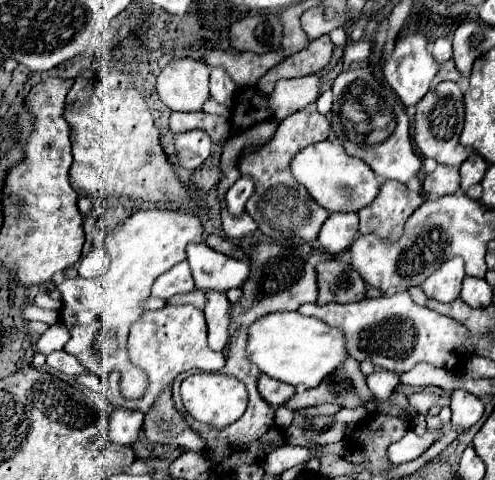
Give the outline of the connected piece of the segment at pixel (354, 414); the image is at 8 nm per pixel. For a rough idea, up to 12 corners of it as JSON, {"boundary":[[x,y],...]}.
{"boundary":[[341,408],[331,416],[331,424],[359,422],[365,408]]}

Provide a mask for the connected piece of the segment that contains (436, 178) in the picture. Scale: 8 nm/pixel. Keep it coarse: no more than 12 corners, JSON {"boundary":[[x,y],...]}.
{"boundary":[[437,166],[423,180],[429,196],[459,190],[459,168]]}

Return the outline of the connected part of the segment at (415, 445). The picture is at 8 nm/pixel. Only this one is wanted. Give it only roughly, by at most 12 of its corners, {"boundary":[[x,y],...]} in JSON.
{"boundary":[[409,430],[401,440],[389,444],[391,464],[419,458],[439,432],[417,436]]}

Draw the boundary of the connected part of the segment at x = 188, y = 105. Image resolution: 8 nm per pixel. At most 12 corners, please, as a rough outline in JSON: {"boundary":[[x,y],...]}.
{"boundary":[[169,62],[157,94],[173,112],[201,110],[209,98],[209,66]]}

